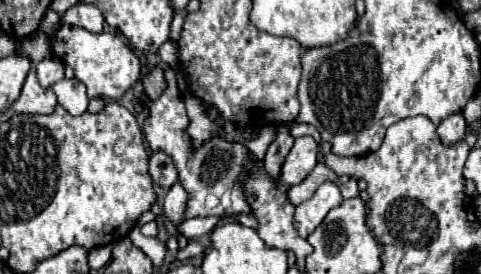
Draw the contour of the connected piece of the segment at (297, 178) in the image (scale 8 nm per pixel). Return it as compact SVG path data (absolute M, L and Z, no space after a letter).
M311 136L295 138L295 146L283 160L281 166L281 182L287 186L295 186L305 180L307 174L317 164L317 142Z

